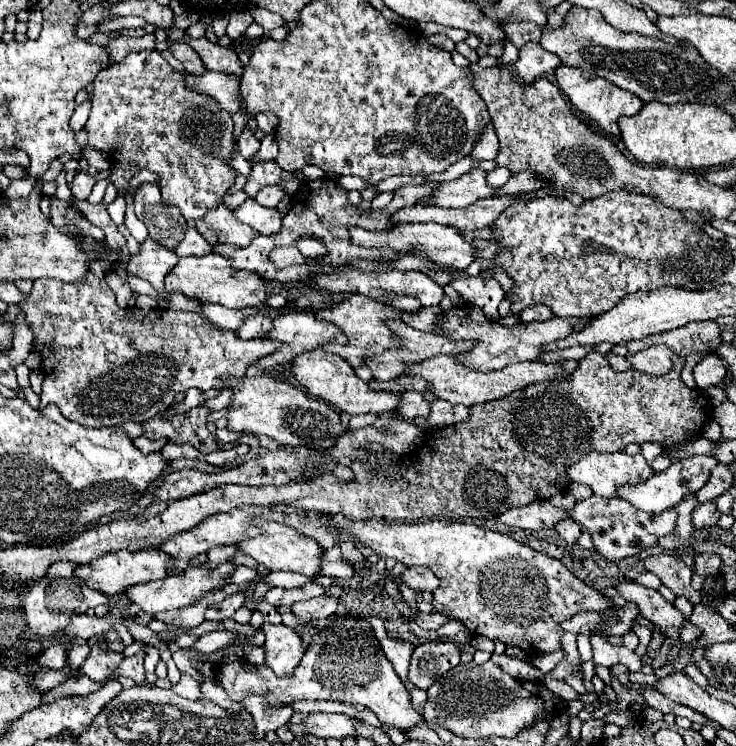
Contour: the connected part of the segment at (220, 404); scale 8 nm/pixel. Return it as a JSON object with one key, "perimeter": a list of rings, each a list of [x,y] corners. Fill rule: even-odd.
{"perimeter":[[[221,390],[215,398],[209,398],[209,400],[205,400],[205,402],[201,402],[201,406],[205,406],[205,408],[209,408],[209,410],[223,410],[223,408],[227,408],[227,404],[231,402],[231,390]]]}

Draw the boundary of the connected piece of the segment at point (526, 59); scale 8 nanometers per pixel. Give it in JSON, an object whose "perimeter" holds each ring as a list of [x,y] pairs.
{"perimeter":[[[533,42],[525,44],[519,50],[519,58],[515,62],[517,76],[525,84],[535,82],[539,76],[543,76],[559,66],[561,66],[561,60],[555,54],[549,54],[545,48],[541,48],[541,44],[533,44]]]}

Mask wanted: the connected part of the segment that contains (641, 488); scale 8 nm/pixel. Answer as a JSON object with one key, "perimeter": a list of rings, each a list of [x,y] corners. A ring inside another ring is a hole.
{"perimeter":[[[693,456],[689,460],[683,462],[673,462],[667,470],[653,474],[651,478],[647,478],[645,482],[639,484],[625,484],[623,488],[617,488],[617,496],[631,502],[635,508],[643,510],[643,512],[665,512],[665,508],[673,508],[685,494],[695,494],[697,490],[701,490],[705,486],[705,482],[709,480],[709,472],[711,468],[715,468],[719,462],[713,456]]]}

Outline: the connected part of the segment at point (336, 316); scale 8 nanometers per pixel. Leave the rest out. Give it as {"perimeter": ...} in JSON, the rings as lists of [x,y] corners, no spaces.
{"perimeter":[[[353,294],[345,302],[333,304],[329,308],[319,308],[317,310],[317,318],[327,320],[327,322],[333,322],[345,334],[345,338],[347,338],[347,344],[345,346],[343,344],[325,344],[321,348],[327,350],[327,352],[331,352],[331,354],[337,354],[345,362],[349,362],[353,368],[359,368],[363,364],[365,356],[379,354],[385,348],[393,348],[393,344],[397,344],[393,340],[393,334],[389,332],[385,320],[389,320],[389,318],[391,320],[399,320],[401,318],[401,310],[395,310],[395,308],[389,308],[387,304],[383,304],[383,302],[377,302],[377,300],[371,300],[371,298]]]}

